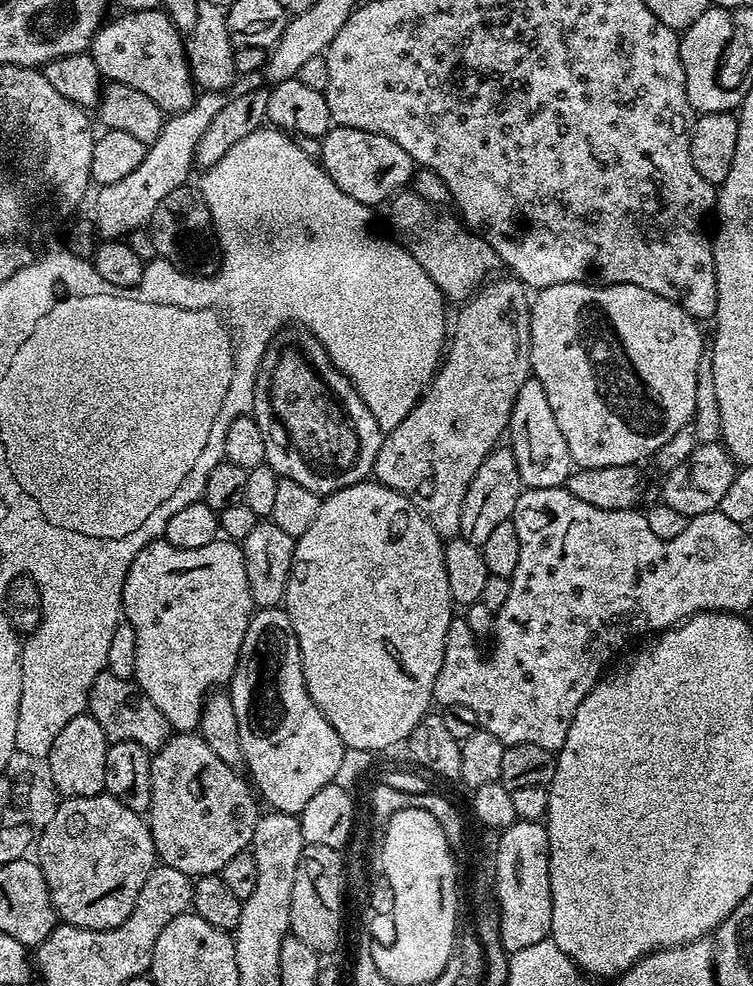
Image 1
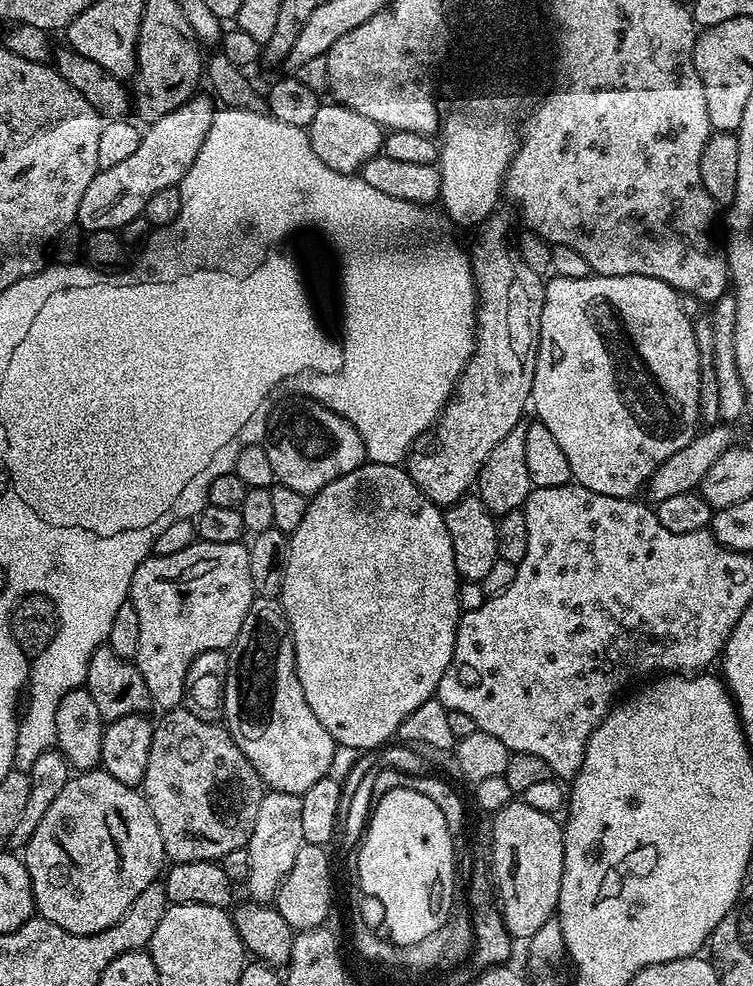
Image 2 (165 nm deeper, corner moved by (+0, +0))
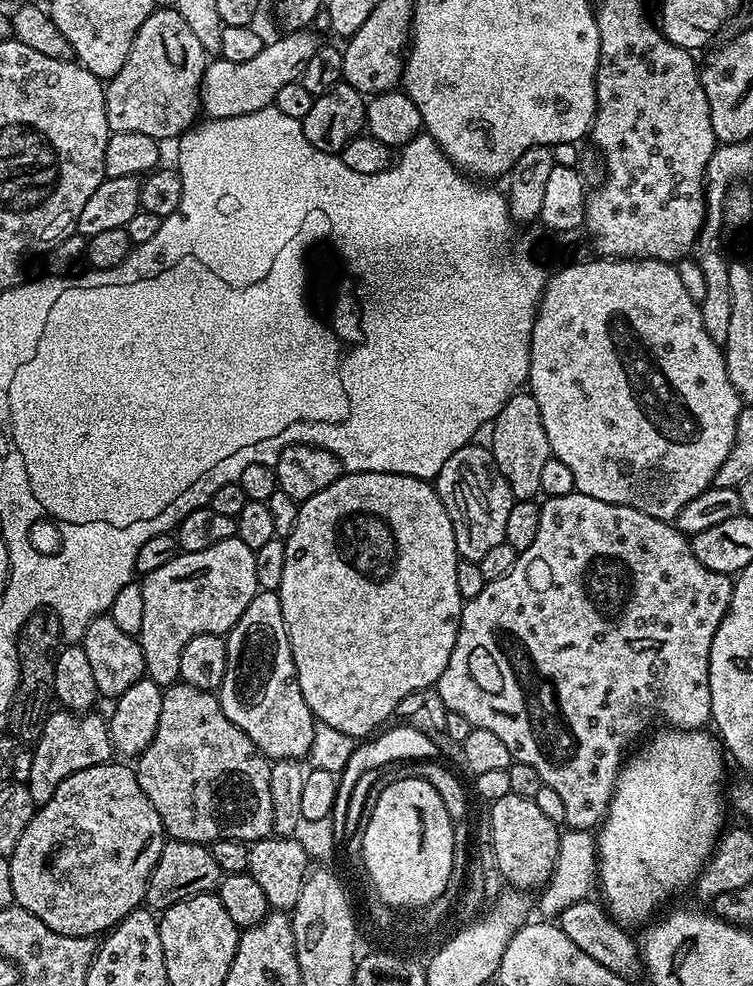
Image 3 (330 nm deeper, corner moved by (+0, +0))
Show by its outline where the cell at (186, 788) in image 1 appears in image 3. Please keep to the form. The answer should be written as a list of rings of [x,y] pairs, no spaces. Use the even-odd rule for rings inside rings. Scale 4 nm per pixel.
[[[183,682],[164,688],[162,714],[158,714],[158,730],[154,742],[146,746],[134,764],[142,794],[150,798],[150,806],[158,810],[165,833],[173,840],[185,840],[211,846],[216,840],[265,840],[273,835],[274,802],[270,802],[270,770],[268,757],[260,753],[250,738],[226,714],[222,714],[216,692],[198,690]]]

